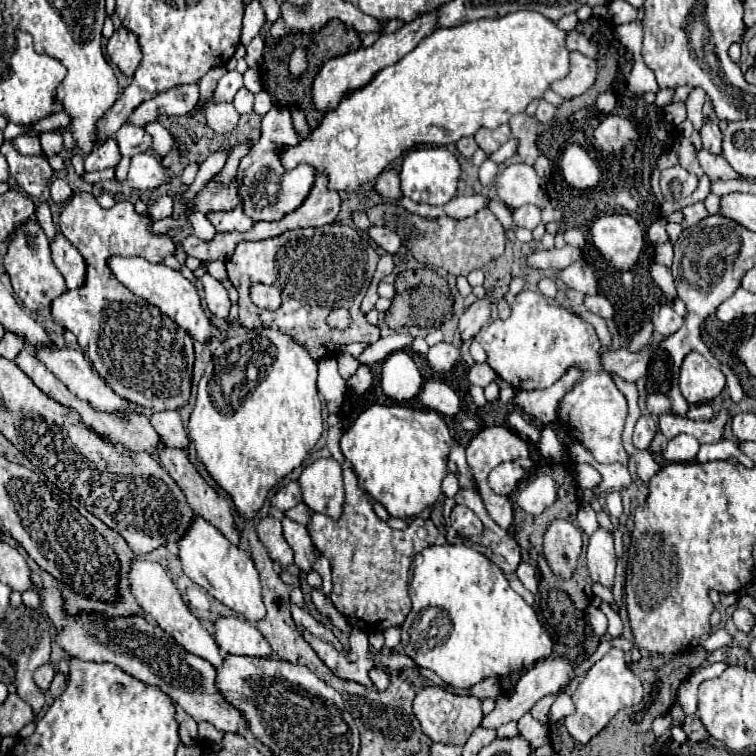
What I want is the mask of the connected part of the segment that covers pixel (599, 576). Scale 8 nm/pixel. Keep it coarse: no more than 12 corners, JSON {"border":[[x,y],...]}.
{"border":[[598,527],[586,549],[590,577],[612,585],[614,537]]}

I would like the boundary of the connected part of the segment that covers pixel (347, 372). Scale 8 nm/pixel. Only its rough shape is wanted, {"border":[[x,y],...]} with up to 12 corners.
{"border":[[352,355],[338,357],[338,371],[342,379],[356,373],[358,363]]}

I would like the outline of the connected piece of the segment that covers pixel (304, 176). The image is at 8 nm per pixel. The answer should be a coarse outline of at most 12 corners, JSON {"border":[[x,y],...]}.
{"border":[[286,107],[262,117],[262,137],[236,173],[242,211],[278,221],[294,211],[314,171],[284,171],[282,145],[296,143]]}

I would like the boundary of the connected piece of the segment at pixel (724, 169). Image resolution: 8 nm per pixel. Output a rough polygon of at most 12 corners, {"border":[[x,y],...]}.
{"border":[[698,149],[710,181],[742,179],[722,155]]}

